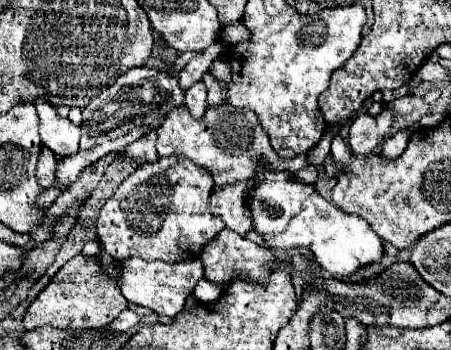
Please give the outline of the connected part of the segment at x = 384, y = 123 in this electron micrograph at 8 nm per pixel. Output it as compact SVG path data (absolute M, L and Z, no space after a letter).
M383 106L377 116L371 116L369 112L357 114L349 124L349 148L353 148L353 154L375 152L377 146L391 136L393 118L395 114L389 106Z

